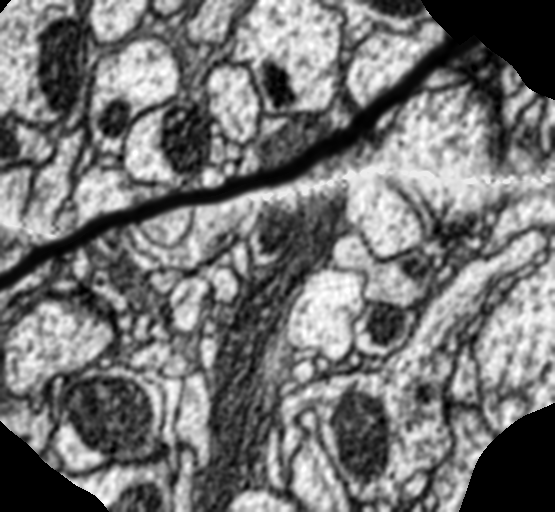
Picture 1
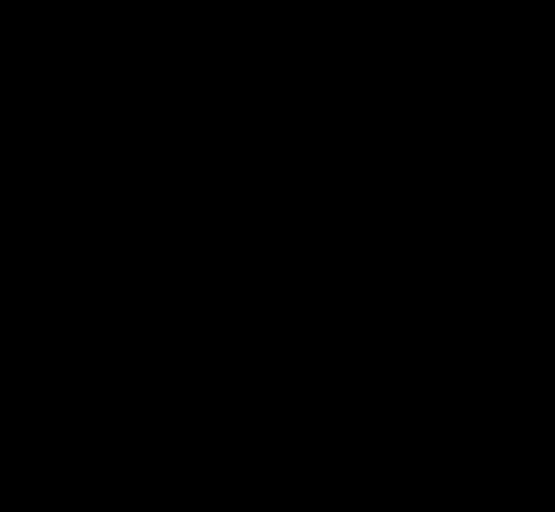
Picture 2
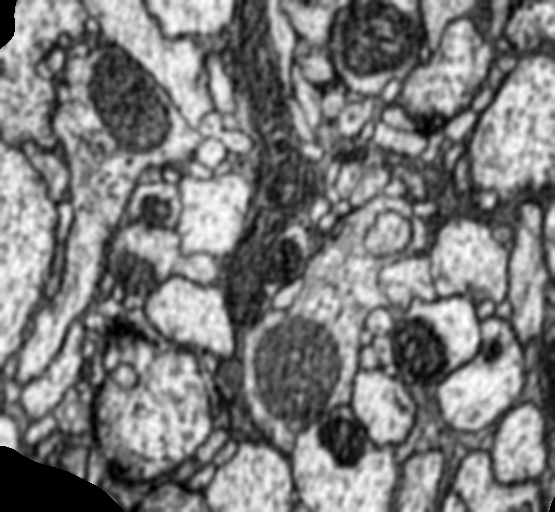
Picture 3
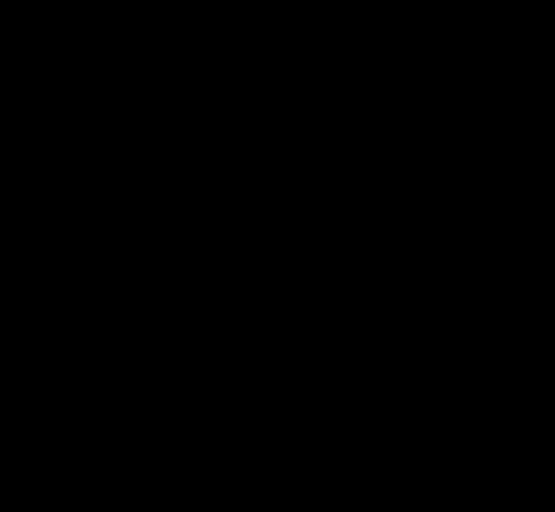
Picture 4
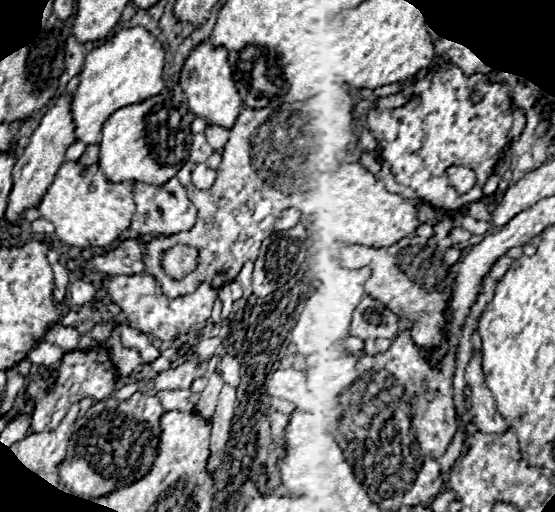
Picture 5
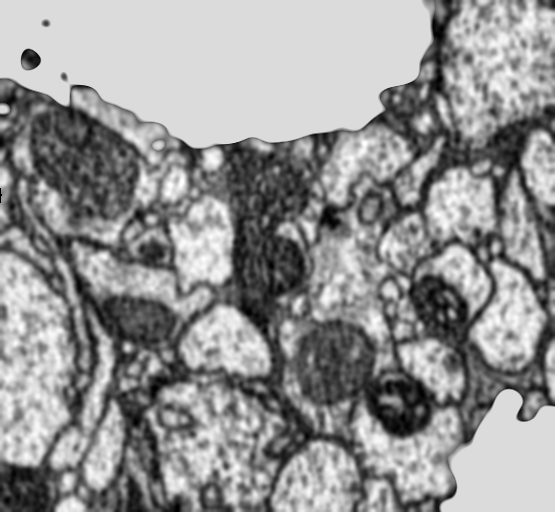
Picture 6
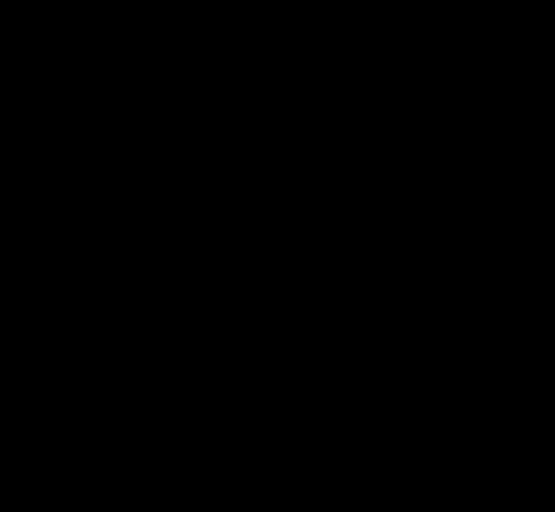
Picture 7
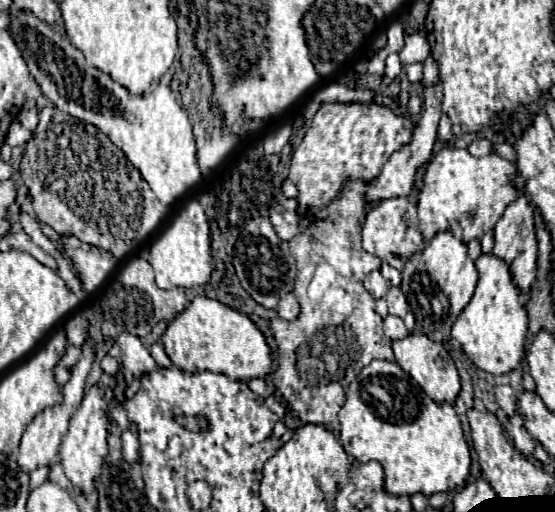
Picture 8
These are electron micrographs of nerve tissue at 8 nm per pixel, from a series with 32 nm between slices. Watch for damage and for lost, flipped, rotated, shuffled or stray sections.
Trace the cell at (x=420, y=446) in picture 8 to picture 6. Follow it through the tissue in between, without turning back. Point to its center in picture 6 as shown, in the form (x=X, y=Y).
(x=400, y=432)

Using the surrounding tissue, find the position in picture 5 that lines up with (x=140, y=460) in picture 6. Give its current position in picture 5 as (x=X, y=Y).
(x=513, y=161)

